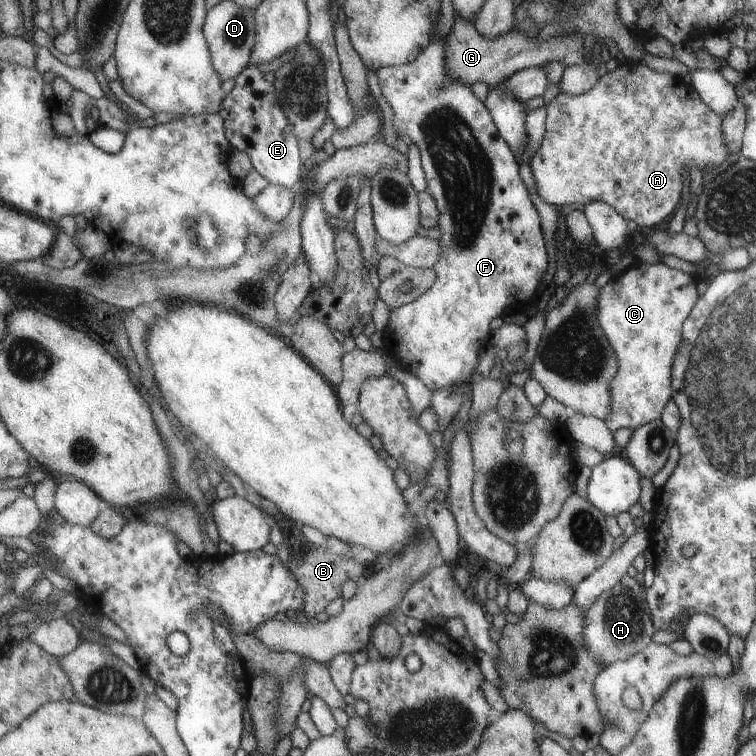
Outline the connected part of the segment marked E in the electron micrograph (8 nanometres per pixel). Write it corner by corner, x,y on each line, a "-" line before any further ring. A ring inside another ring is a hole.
246,67
240,75
234,78
232,91
225,95
220,107
220,114
225,117
226,136
236,149
247,152
253,162
253,167
270,183
280,184
285,187
295,188
303,176
303,160
298,153
297,136
293,131
291,122
278,104
277,94
273,82
269,82
258,67

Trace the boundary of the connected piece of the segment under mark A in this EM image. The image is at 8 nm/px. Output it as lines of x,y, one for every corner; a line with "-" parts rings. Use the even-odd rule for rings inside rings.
630,61
624,66
618,66
614,72
607,72
597,82
594,88
588,92
580,95
571,95
568,93
559,93
546,106
547,117
545,120
545,135
542,140
542,145
536,151
530,162
532,166
532,180
538,186
538,194
542,197
544,202
554,204
558,208
562,208
567,204
586,204
593,200
603,200
611,204
626,220
634,220
639,226
656,226
666,220
674,208
682,202
680,193
682,192
682,168
688,167
690,172
691,166
698,167
702,171
707,164
718,166
720,162
726,160
726,156
730,155
729,149
726,146
723,134
721,131
721,124
724,115
715,113
701,99
697,89
691,84
686,83
680,76
670,76
669,74
658,73
652,71
647,66
643,66
639,61

